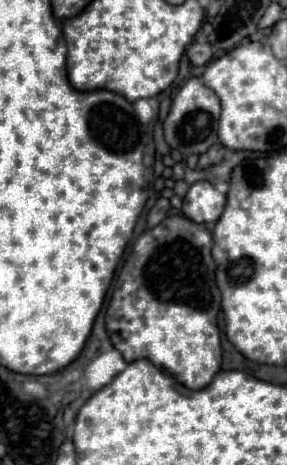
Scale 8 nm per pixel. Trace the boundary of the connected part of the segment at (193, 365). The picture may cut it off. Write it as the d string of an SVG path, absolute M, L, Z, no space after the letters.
M172 214L164 218L156 228L146 230L134 242L128 260L114 284L112 302L106 312L106 328L114 348L124 356L126 362L140 358L150 360L164 372L170 372L176 382L190 390L206 388L214 374L220 370L222 346L216 316L220 310L220 290L216 286L216 266L210 256L212 234L206 224L190 222L184 216Z

